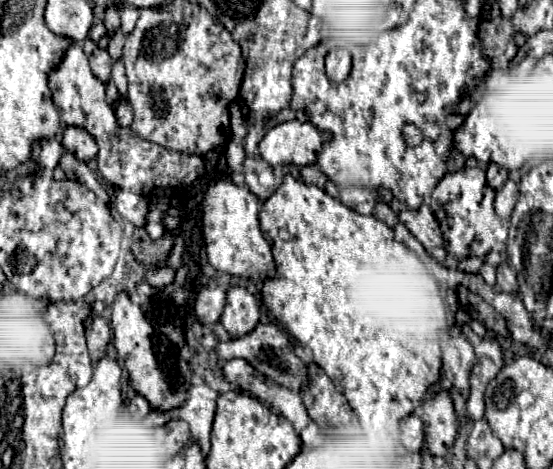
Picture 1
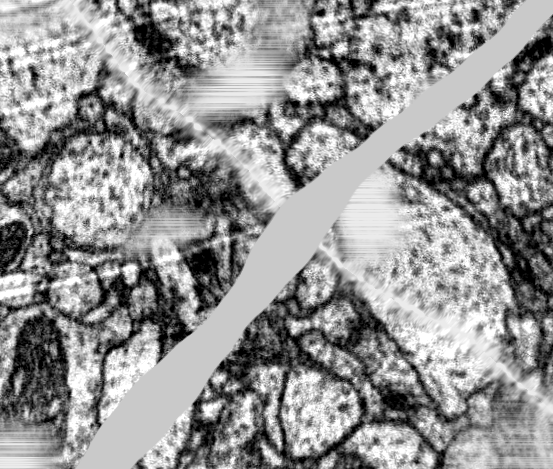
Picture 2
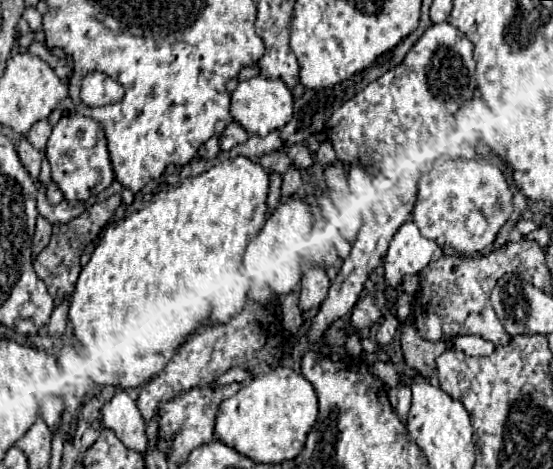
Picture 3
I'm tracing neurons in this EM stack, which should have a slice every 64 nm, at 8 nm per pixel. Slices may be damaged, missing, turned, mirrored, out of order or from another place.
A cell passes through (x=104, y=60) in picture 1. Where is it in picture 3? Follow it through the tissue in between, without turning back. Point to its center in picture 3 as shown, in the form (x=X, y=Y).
(x=441, y=6)

